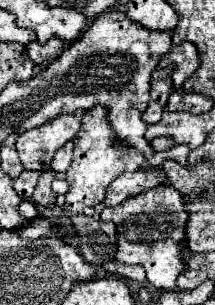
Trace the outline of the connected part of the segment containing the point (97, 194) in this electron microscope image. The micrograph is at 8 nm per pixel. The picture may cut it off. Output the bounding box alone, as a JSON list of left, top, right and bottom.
[66,106,146,212]

